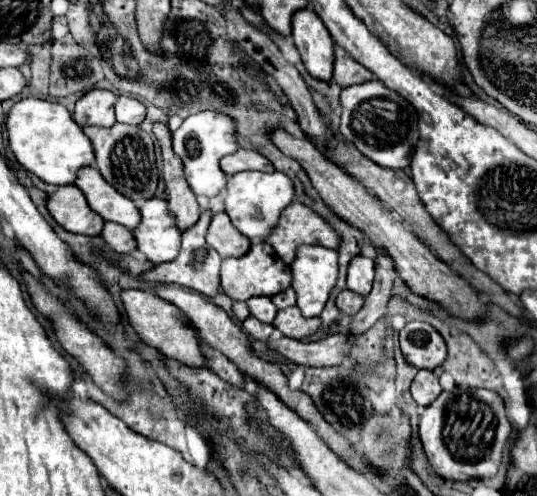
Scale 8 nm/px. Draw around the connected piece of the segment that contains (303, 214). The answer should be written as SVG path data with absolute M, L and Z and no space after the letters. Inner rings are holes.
M291 202L279 216L277 226L265 238L269 246L273 246L275 254L285 262L293 262L293 254L301 244L319 244L325 248L337 248L341 238L323 218L317 218L313 210L301 206L299 202Z

